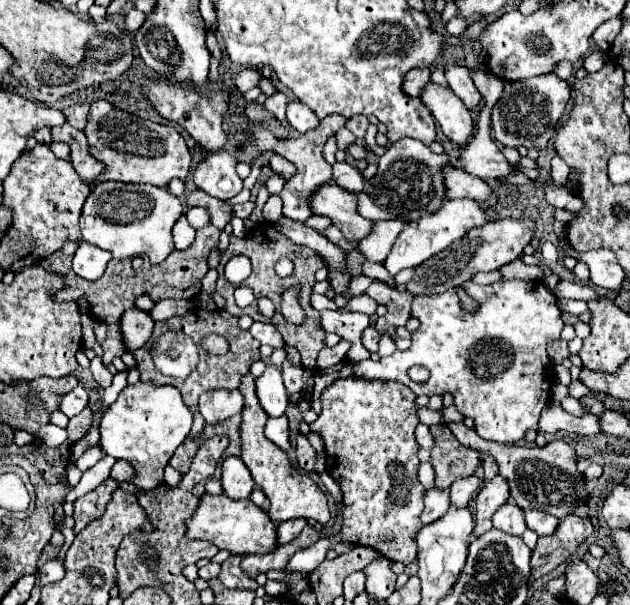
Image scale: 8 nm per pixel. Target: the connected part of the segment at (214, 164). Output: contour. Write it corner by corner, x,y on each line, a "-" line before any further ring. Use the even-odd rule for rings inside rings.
226,151
208,153
194,169
194,183
216,199
230,199
242,191
242,179
236,173
236,157

